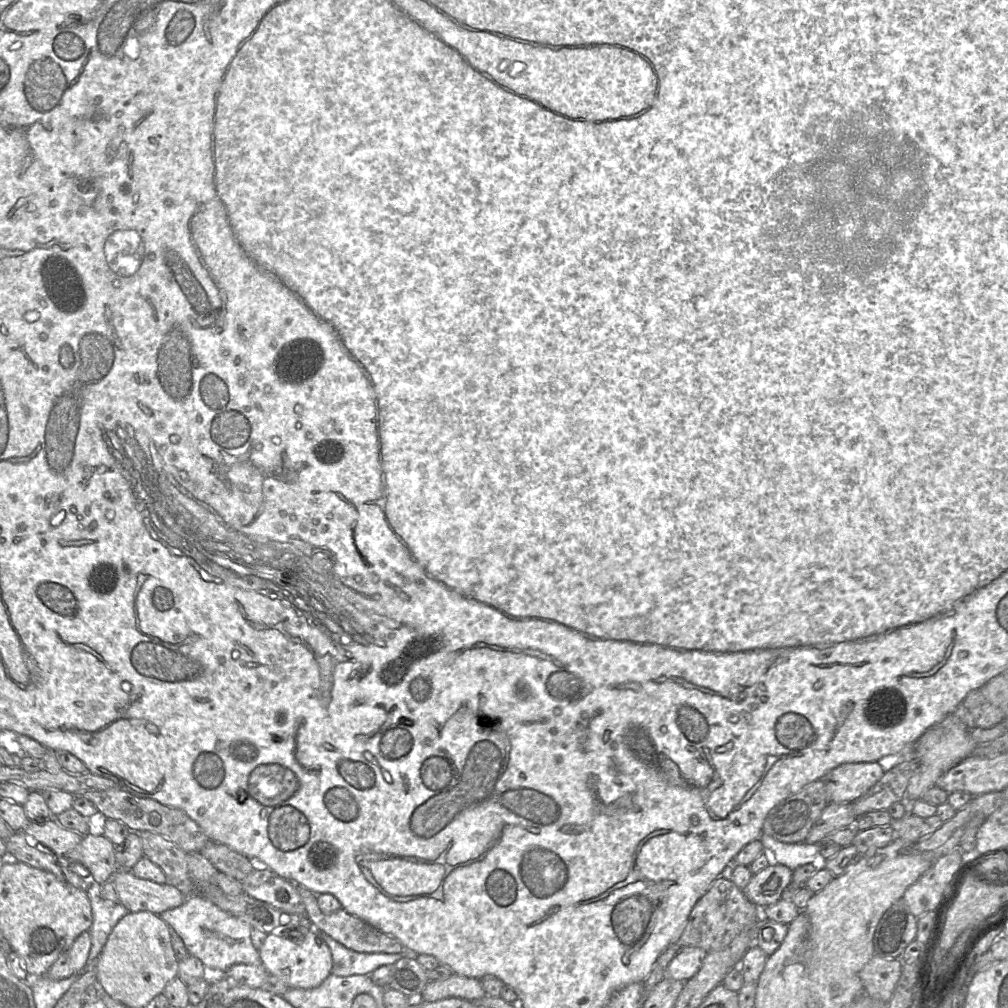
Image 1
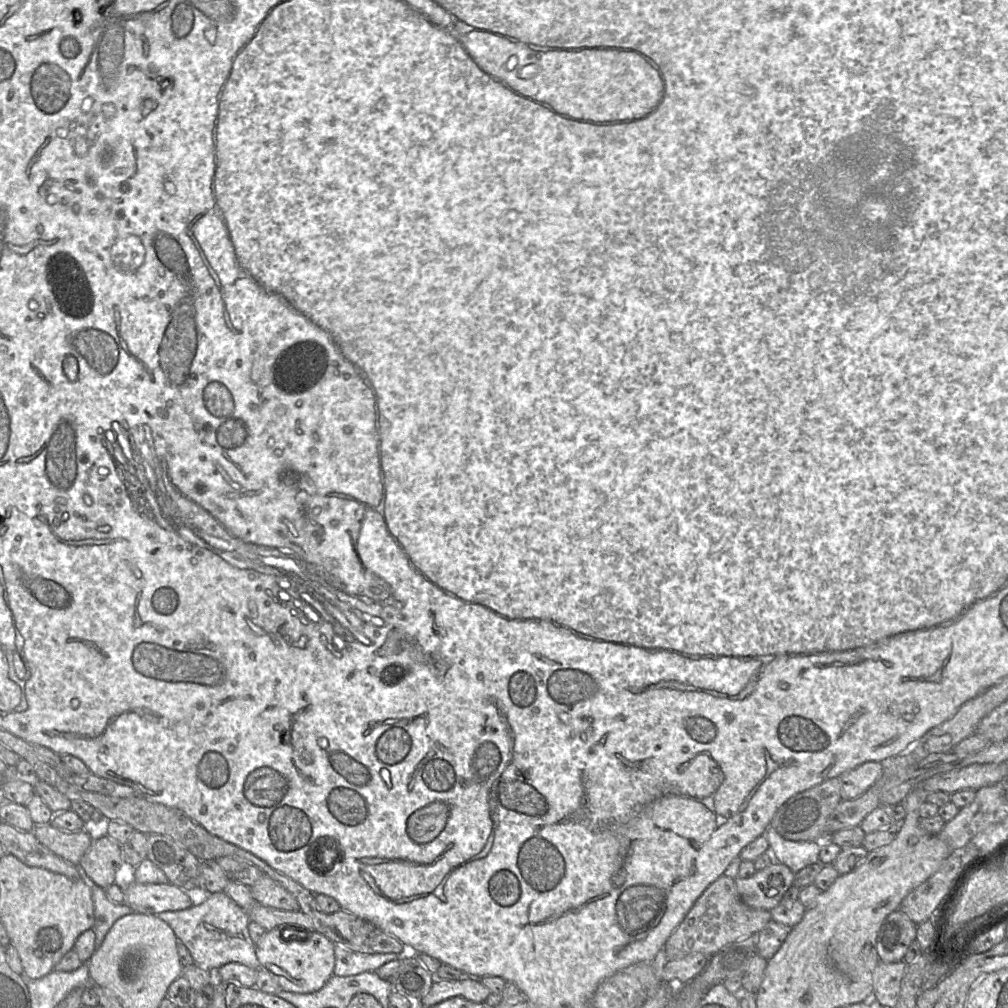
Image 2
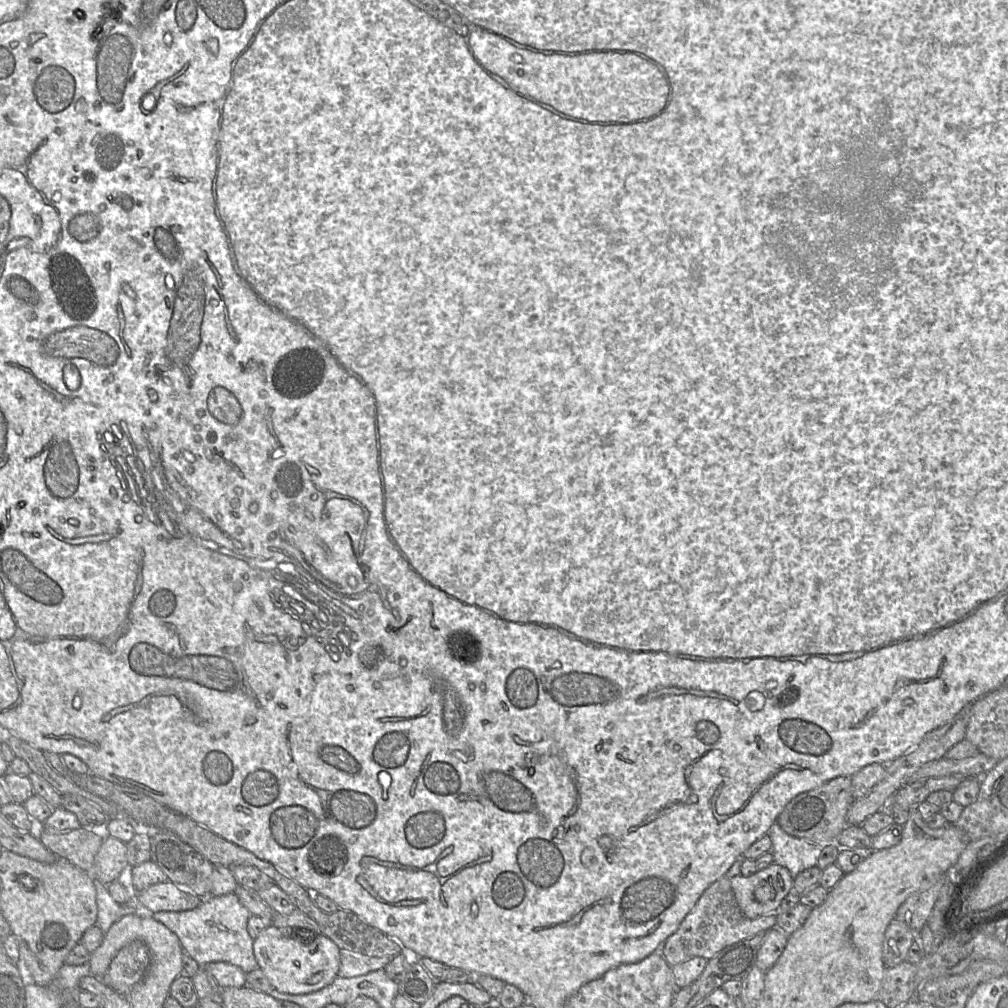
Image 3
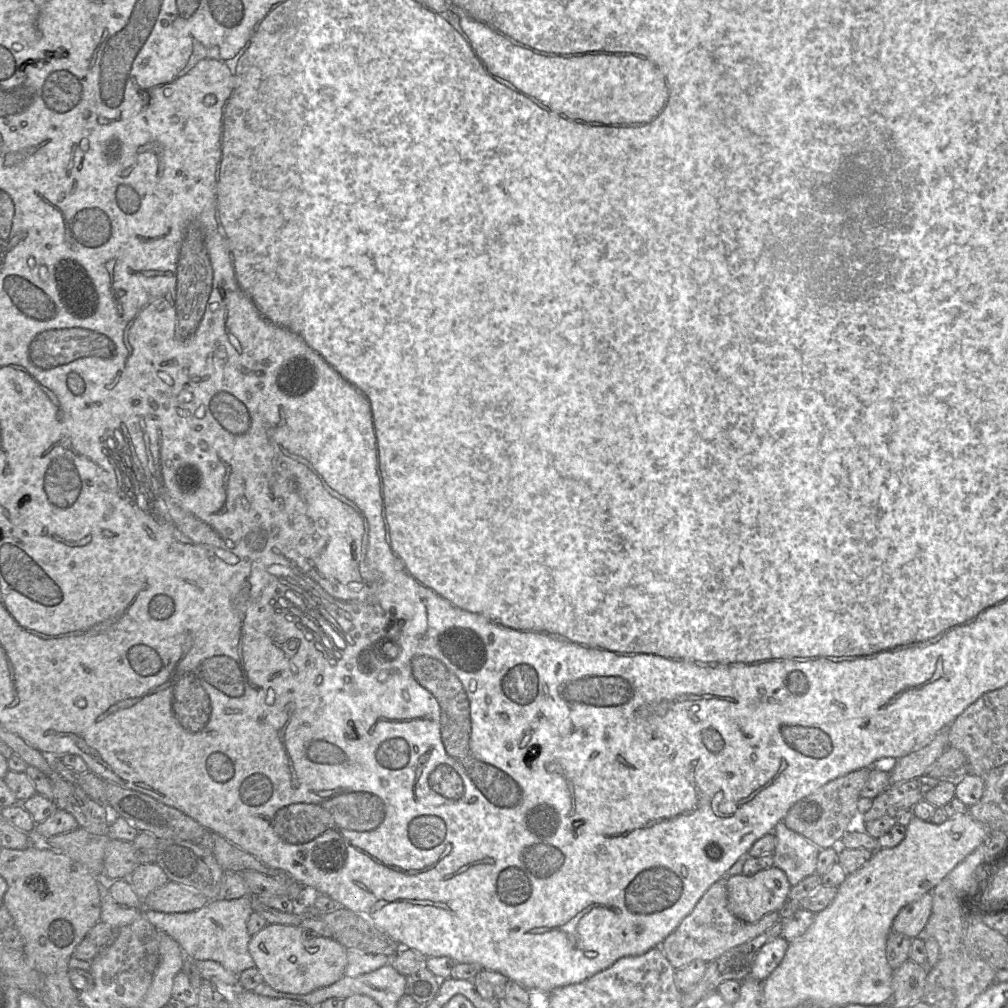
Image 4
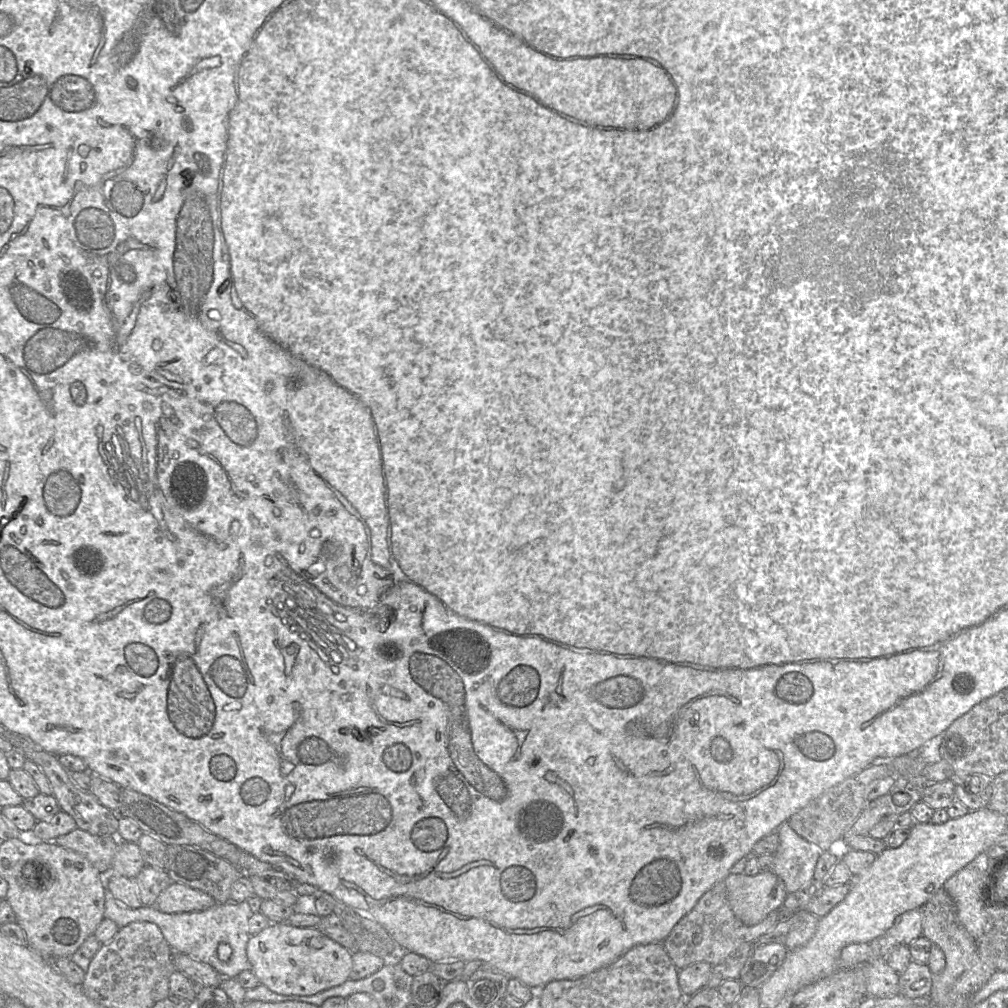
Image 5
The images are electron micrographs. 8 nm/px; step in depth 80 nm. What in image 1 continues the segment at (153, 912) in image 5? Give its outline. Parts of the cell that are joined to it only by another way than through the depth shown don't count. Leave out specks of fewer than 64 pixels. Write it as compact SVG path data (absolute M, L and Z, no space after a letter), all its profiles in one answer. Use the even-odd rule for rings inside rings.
M96 890L89 892L93 919L89 929L91 948L87 965L100 955L115 925L129 913L129 910L119 901L105 900ZM187 897L181 906L168 909L160 916L181 937L189 954L203 963L206 968L206 980L209 982L216 975L225 975L234 965L260 963L259 950L251 941L253 927L221 910L208 900Z

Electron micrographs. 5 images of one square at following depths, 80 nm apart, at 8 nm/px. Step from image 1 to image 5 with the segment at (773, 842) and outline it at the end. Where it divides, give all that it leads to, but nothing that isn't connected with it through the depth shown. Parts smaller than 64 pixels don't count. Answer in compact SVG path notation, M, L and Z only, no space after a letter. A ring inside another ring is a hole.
M788 822L776 830L779 846L774 853L772 871L784 882L787 893L807 886L823 852L819 846L798 835Z

